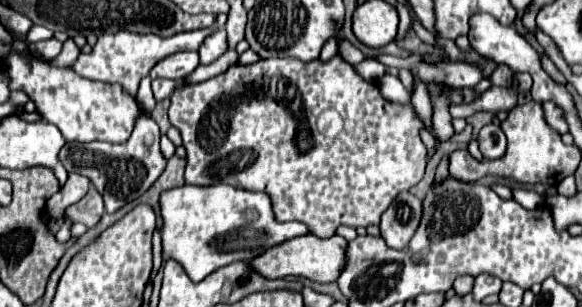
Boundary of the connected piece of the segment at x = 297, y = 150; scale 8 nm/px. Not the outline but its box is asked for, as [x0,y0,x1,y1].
[169,54,425,238]

